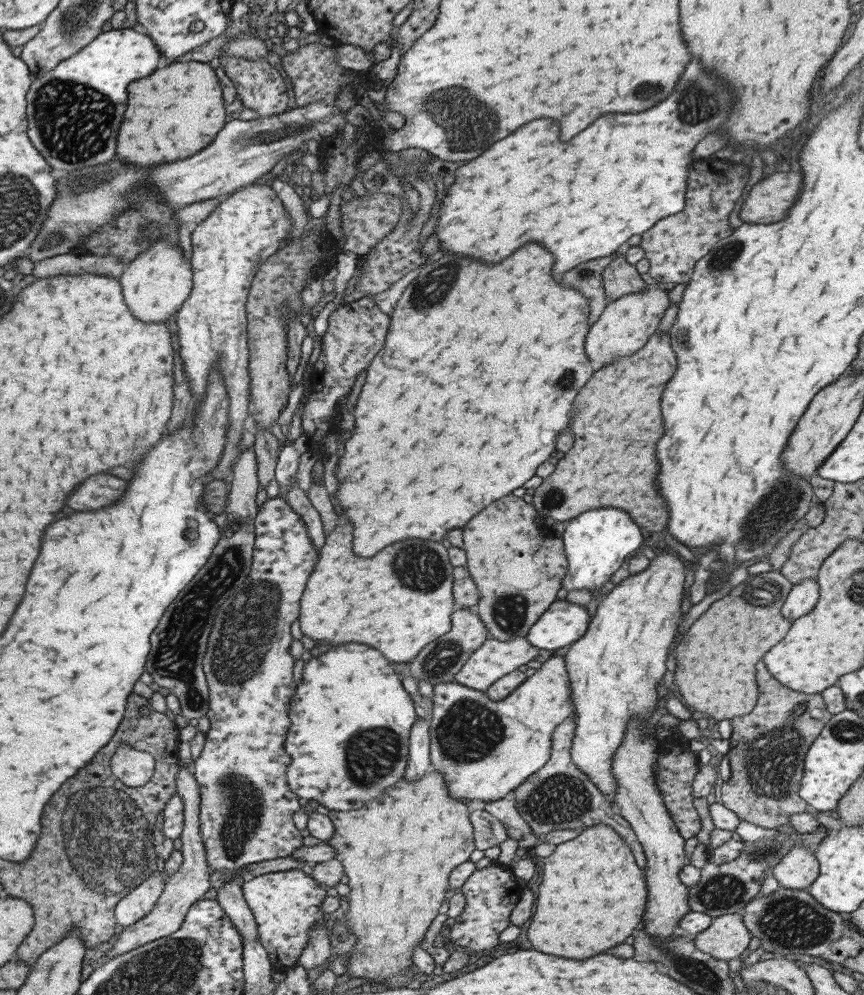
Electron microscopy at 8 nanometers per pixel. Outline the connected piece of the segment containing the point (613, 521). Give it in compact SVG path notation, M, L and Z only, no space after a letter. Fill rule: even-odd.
M595 508L570 519L562 536L565 555L568 561L566 576L562 586L568 592L586 588L593 594L604 593L611 586L610 577L624 564L638 547L644 536L638 524L628 512L620 508Z

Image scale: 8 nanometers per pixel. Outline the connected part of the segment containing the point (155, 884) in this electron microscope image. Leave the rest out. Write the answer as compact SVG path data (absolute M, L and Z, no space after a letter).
M152 872L142 884L123 896L115 906L115 917L119 929L134 924L150 912L154 903L164 890L165 872Z

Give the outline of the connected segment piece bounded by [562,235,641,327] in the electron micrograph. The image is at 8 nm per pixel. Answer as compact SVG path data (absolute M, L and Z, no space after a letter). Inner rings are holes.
M634 235L628 242L625 242L622 247L617 249L612 256L606 258L596 258L596 260L590 260L590 262L584 262L584 264L578 264L576 268L568 270L564 276L562 276L562 284L568 284L576 290L580 290L586 298L590 298L590 318L588 318L589 327L596 323L596 320L600 318L602 311L606 308L606 294L604 289L604 281L602 281L602 275L604 274L604 268L616 258L616 256L626 255L627 250L632 245L638 245L641 241L641 235Z

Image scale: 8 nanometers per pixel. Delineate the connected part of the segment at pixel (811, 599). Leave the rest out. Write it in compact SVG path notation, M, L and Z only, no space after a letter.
M807 578L800 584L793 585L782 606L782 616L788 620L796 620L796 618L808 614L816 606L818 596L819 586L814 578Z

